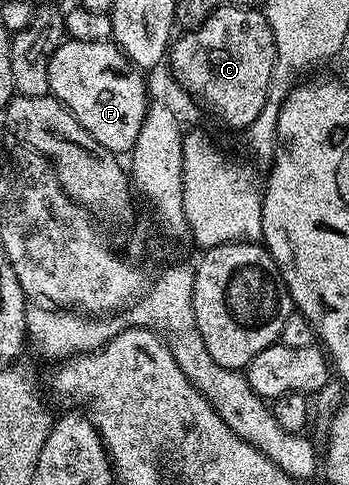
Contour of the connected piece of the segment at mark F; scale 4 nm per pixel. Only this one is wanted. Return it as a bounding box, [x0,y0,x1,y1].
[50,39,150,153]

